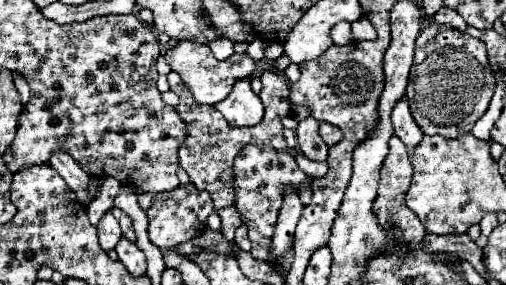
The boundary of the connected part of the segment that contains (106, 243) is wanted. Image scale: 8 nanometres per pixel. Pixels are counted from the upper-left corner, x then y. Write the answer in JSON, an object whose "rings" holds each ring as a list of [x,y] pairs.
{"rings":[[[106,212],[98,224],[98,240],[104,252],[110,252],[116,248],[116,244],[122,238],[122,230],[118,226],[118,220],[112,216],[112,212]]]}

